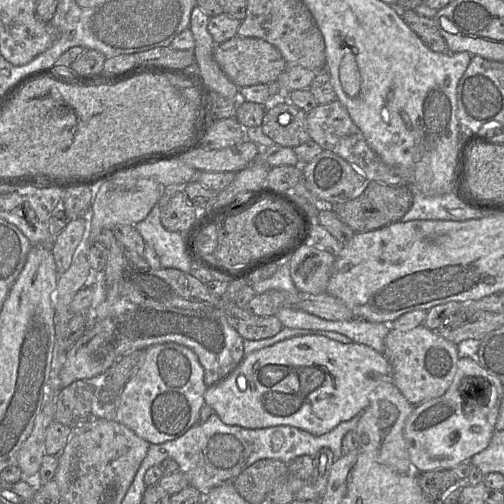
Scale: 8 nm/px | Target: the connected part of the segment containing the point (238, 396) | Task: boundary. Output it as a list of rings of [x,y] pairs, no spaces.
[[[305,335],[295,336],[279,341],[271,346],[256,350],[246,355],[238,366],[218,383],[208,387],[204,394],[205,404],[210,406],[214,413],[227,425],[241,426],[248,429],[267,428],[277,425],[289,425],[300,428],[314,436],[320,436],[334,429],[341,422],[352,419],[356,414],[361,414],[369,405],[371,393],[383,380],[391,380],[391,365],[383,353],[373,348],[358,343],[342,343],[325,336]]]

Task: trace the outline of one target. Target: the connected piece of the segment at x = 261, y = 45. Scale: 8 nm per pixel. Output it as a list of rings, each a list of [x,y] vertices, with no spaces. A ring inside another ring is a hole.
[[[238,35],[217,44],[214,49],[214,59],[227,77],[239,88],[275,83],[288,68],[282,54],[272,44],[259,38],[245,38]]]

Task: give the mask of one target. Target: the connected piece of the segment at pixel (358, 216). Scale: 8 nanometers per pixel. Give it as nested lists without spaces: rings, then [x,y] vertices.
[[[368,181],[352,199],[329,206],[355,232],[367,232],[400,221],[412,204],[412,192],[407,185],[389,185]]]

